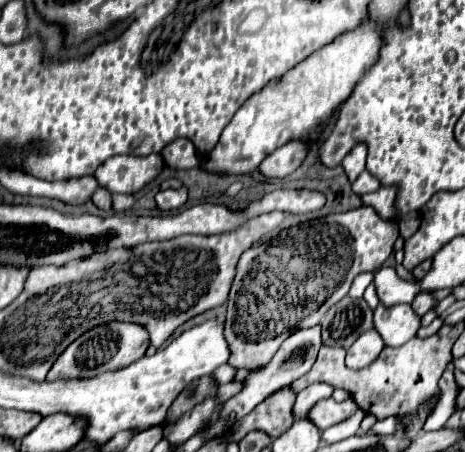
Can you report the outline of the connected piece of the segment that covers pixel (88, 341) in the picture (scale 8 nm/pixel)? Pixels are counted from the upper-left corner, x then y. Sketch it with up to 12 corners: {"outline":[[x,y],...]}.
{"outline":[[101,324],[79,336],[47,380],[93,378],[139,360],[137,324]]}

